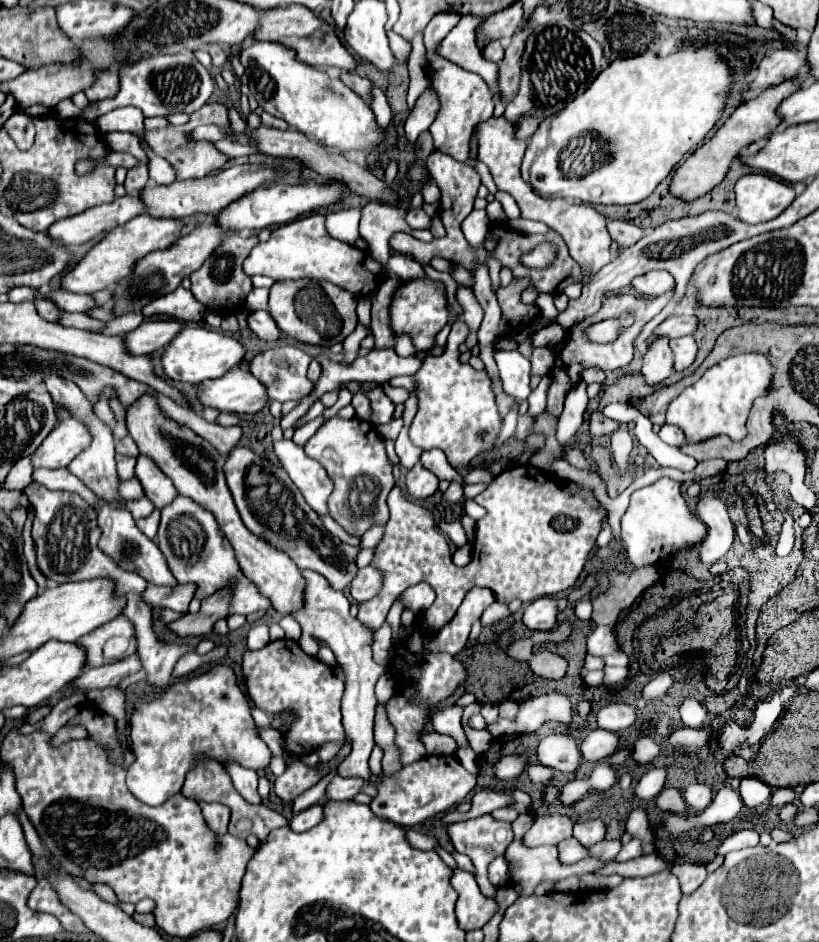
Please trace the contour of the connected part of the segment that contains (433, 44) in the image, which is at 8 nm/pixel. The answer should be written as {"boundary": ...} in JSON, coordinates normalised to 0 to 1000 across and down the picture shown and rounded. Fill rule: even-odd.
{"boundary":[[[536,14],[519,29],[519,50],[521,50],[519,61],[521,61],[524,84],[526,84],[526,90],[531,92],[531,97],[536,99],[536,105],[538,105],[538,118],[536,118],[534,126],[529,128],[524,141],[529,145],[529,154],[534,160],[541,160],[541,162],[556,167],[558,171],[568,173],[573,167],[573,148],[575,148],[578,135],[582,131],[590,131],[597,124],[602,124],[602,99],[590,82],[585,82],[580,77],[570,77],[563,71],[536,61],[534,48],[541,44],[541,39],[546,39],[546,35],[558,24],[560,24],[558,14]]]}

